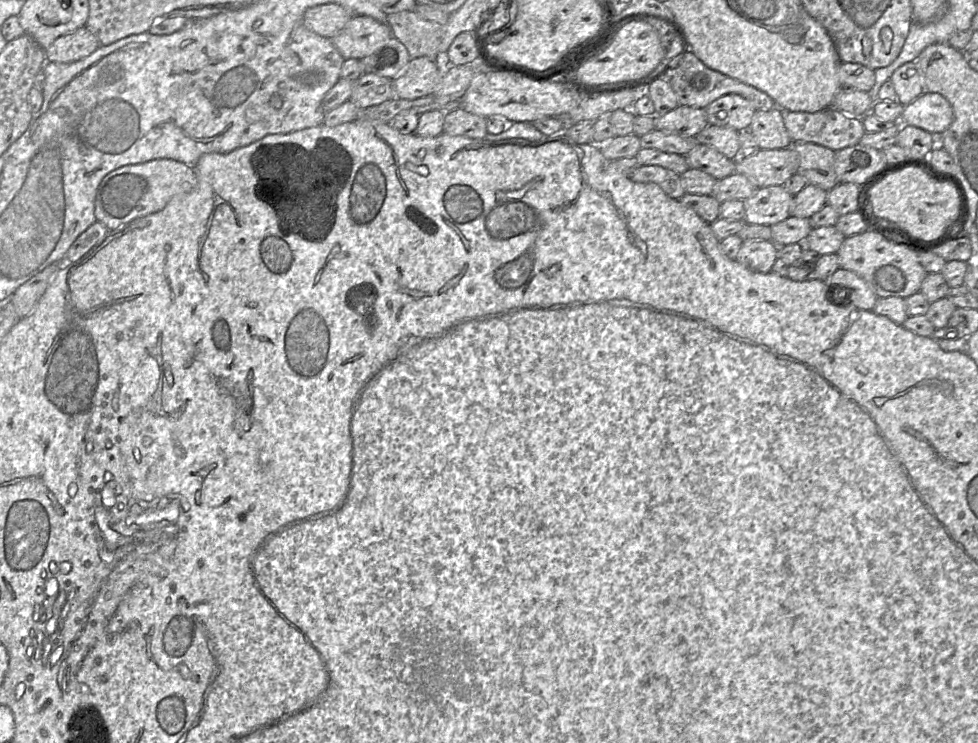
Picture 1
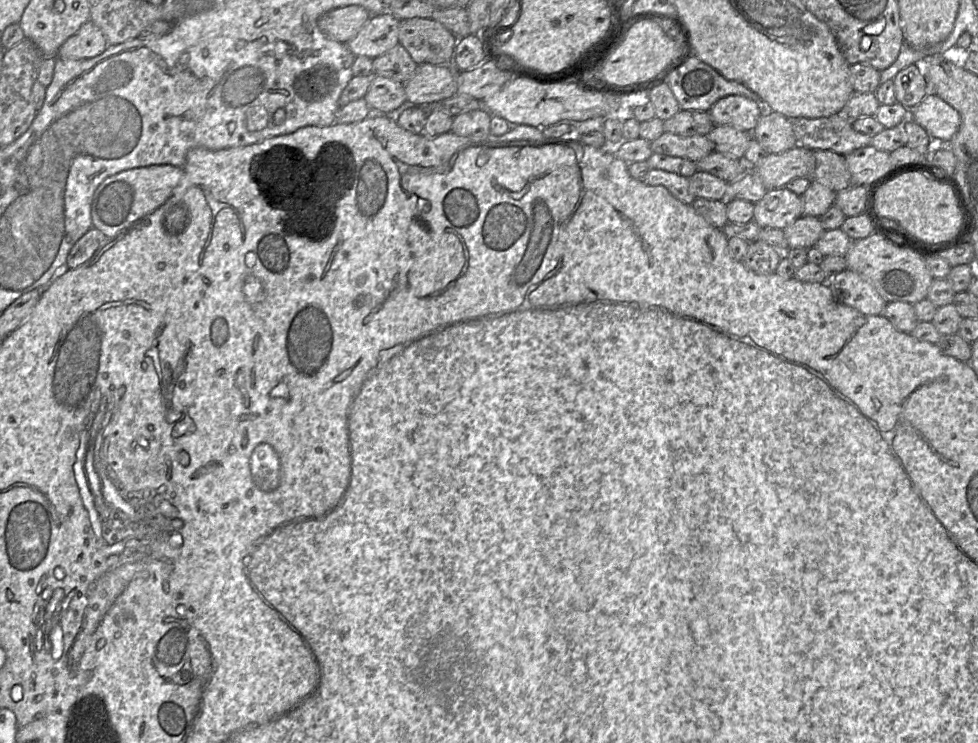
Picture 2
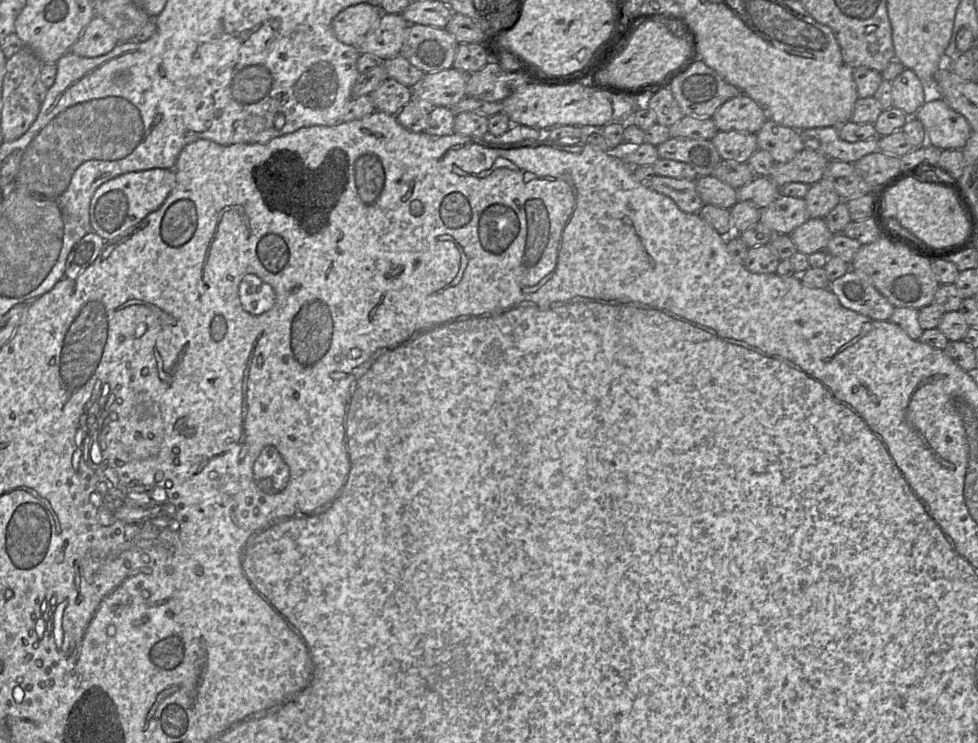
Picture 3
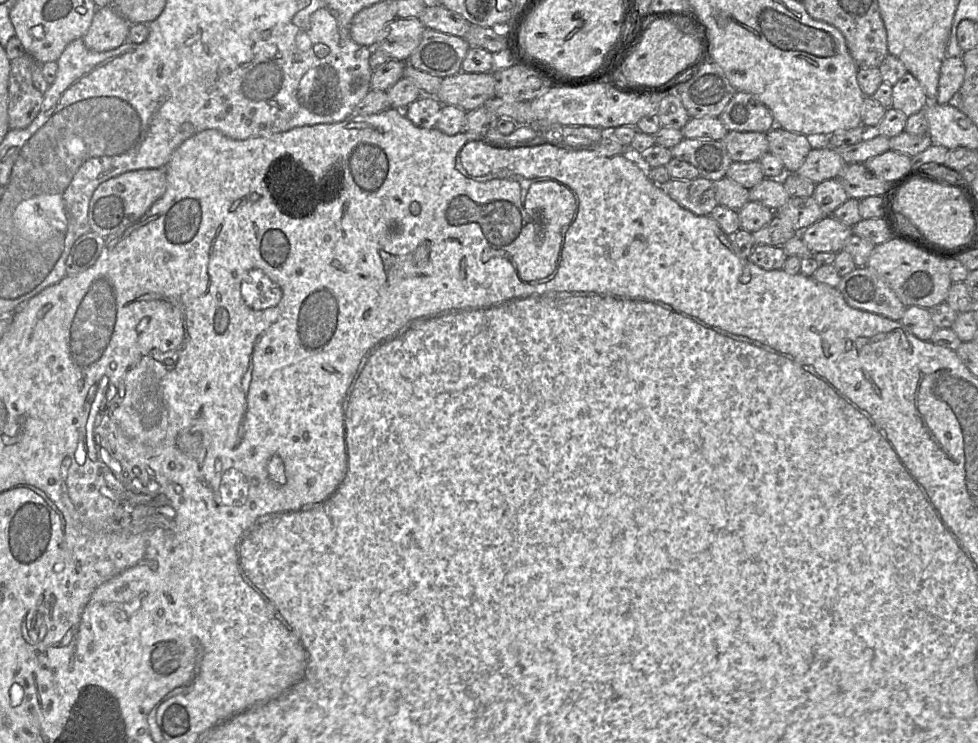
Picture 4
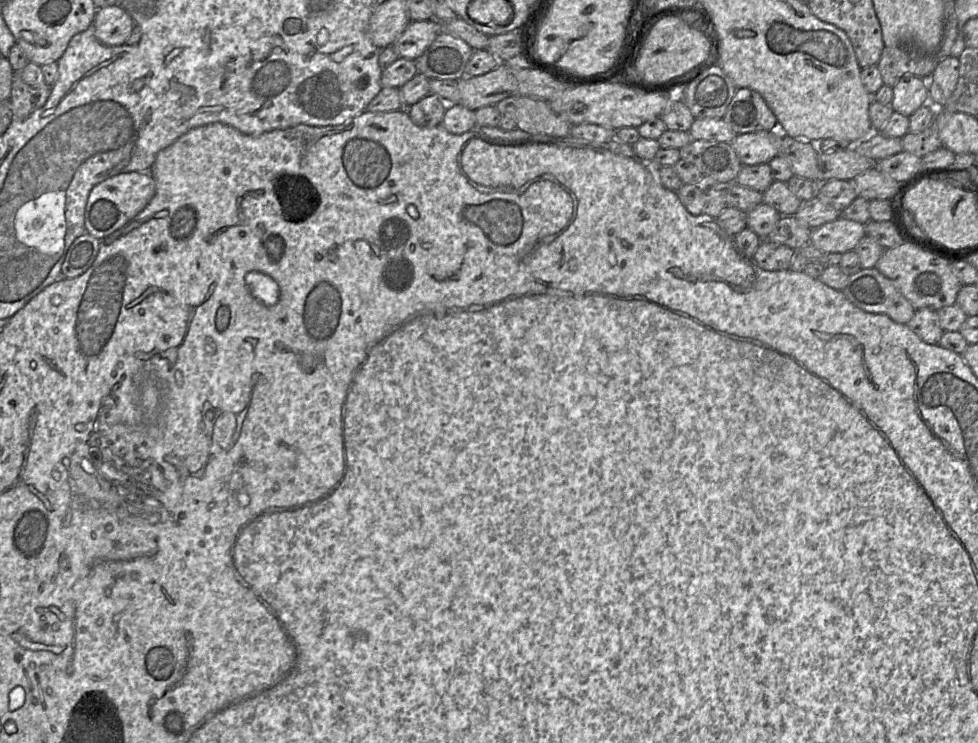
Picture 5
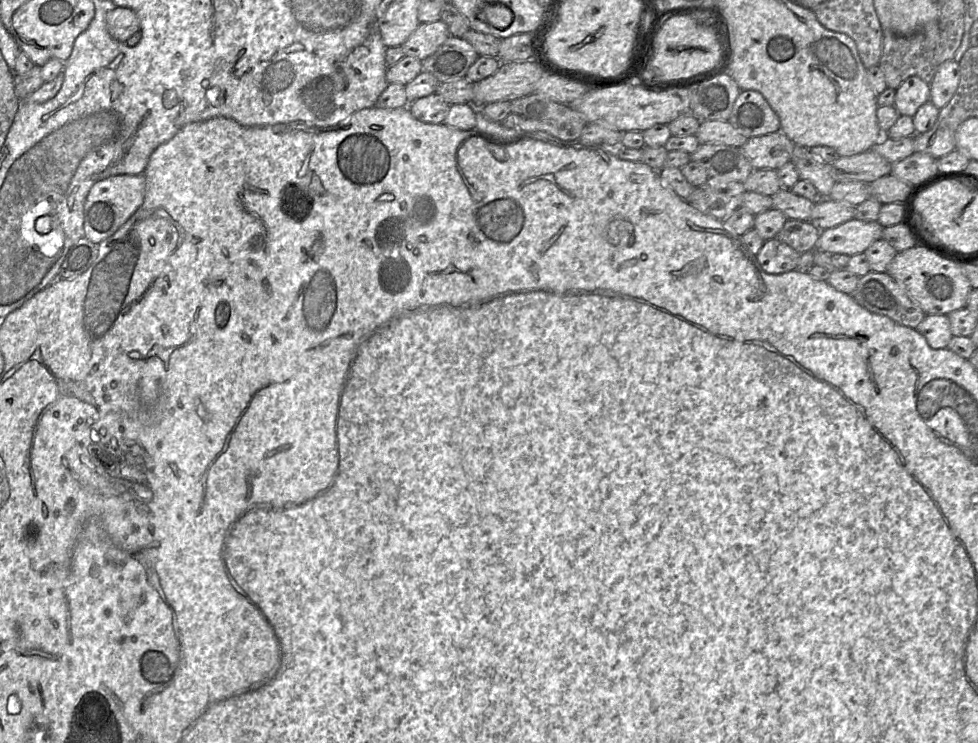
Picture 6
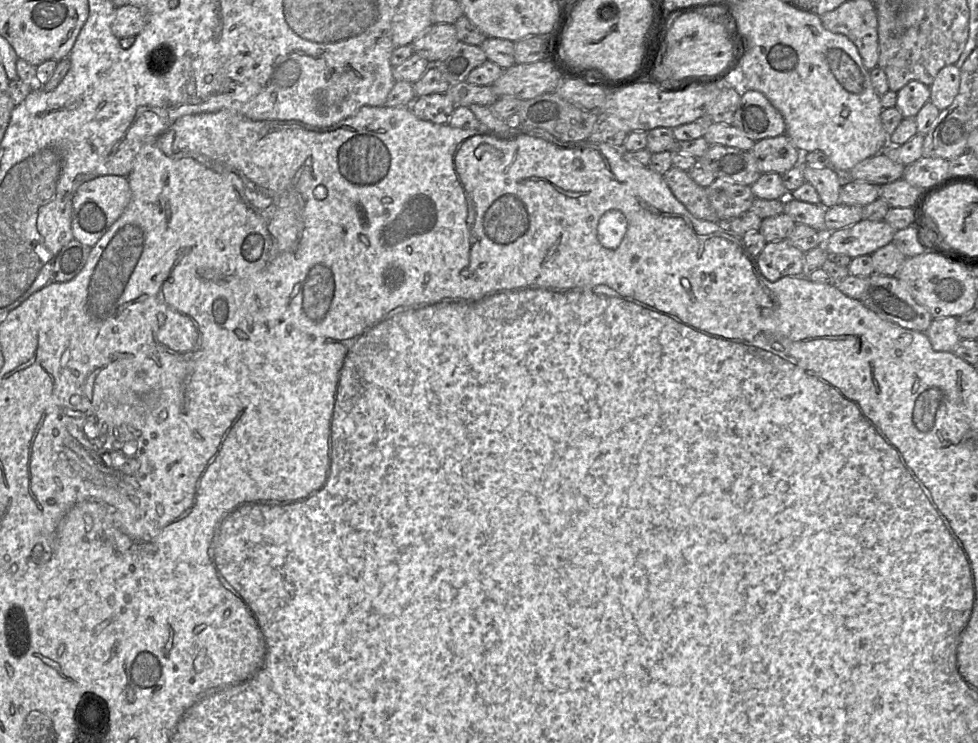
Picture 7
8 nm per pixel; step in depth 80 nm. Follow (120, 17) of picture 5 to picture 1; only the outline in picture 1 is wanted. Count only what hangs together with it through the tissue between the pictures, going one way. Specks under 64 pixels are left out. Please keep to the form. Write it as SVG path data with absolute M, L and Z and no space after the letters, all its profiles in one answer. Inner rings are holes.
M82 27L58 37L45 50L45 56L49 62L73 63L88 57L99 46L98 39L86 27Z

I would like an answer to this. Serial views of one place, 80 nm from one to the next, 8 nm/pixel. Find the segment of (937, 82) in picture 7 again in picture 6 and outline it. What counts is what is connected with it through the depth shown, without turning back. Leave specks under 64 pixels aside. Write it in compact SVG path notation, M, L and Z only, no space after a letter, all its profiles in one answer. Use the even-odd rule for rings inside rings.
M954 59L942 63L929 84L930 102L943 108L955 94L960 81L959 63Z

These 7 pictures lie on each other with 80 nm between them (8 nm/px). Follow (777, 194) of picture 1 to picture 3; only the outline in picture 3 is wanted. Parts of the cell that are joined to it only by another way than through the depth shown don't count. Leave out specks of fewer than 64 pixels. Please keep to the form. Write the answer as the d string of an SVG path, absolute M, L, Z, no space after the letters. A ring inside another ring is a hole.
M780 195L761 210L760 223L779 234L788 234L809 219L804 198Z

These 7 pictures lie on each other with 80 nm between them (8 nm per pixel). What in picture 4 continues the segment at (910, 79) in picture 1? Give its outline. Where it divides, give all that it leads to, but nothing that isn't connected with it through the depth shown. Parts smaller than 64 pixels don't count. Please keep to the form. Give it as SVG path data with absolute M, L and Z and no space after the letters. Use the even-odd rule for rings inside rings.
M909 72L892 86L892 107L906 116L923 110L929 99L920 82Z

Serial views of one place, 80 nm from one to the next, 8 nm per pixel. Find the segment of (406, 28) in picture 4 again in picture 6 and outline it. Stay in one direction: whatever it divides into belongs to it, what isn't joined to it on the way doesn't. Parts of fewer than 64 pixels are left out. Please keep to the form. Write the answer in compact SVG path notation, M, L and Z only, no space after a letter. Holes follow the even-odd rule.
M441 21L420 23L417 29L401 45L405 56L423 60L435 53L450 36L447 25Z

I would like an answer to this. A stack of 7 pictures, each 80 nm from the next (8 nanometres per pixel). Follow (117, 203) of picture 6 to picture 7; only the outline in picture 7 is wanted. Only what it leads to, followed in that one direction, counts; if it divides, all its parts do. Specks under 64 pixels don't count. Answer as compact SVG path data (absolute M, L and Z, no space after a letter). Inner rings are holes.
M104 175L85 182L73 198L72 232L74 239L91 248L123 214L131 200L128 178L117 175Z

